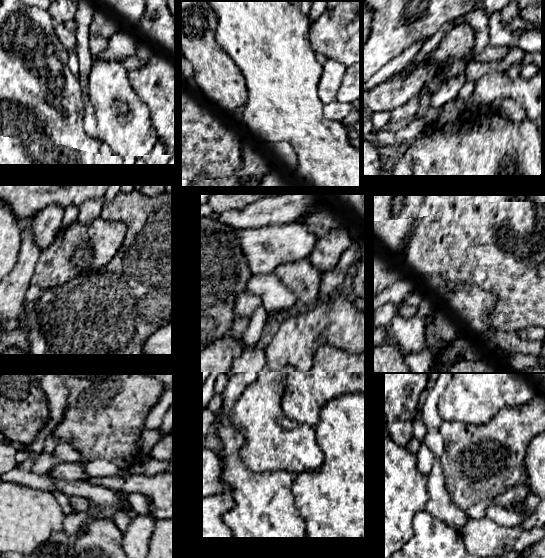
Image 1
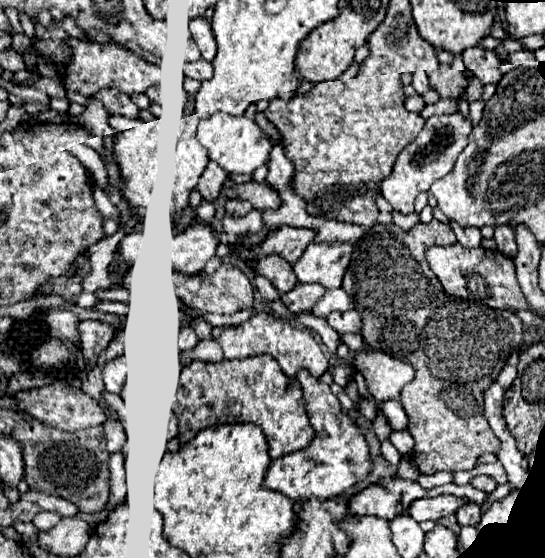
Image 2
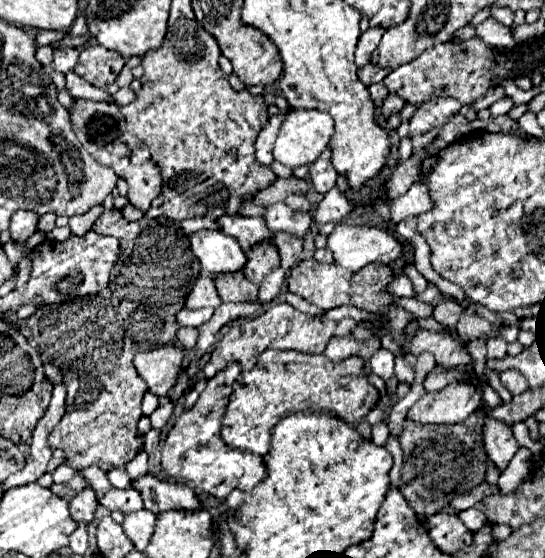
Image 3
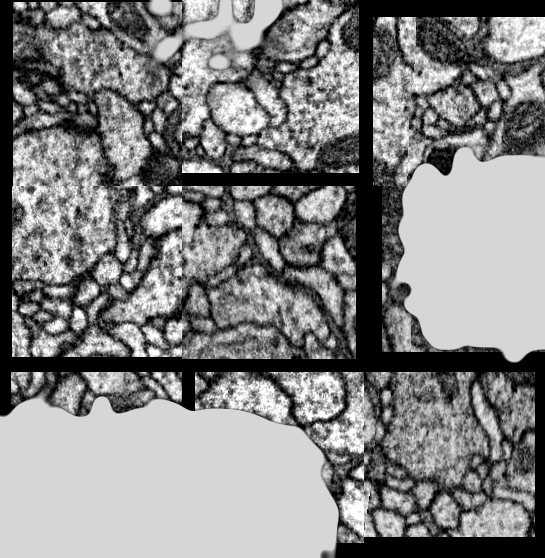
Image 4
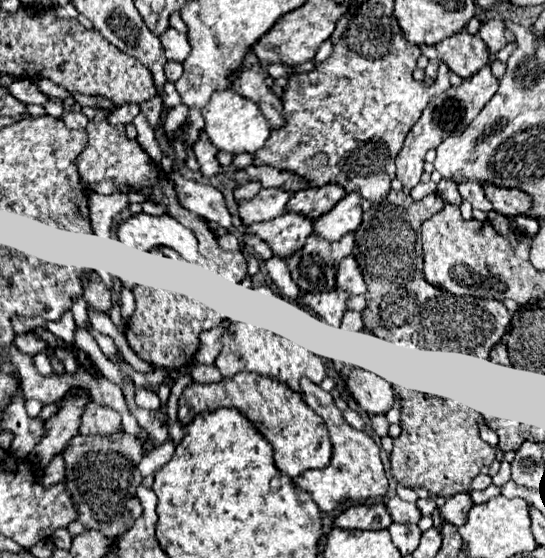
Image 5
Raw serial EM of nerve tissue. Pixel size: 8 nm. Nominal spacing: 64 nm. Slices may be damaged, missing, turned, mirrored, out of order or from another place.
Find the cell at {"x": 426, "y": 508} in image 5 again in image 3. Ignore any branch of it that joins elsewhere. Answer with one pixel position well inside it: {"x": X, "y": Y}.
{"x": 99, "y": 481}

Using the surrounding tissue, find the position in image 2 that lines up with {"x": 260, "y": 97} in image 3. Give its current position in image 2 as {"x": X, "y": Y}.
{"x": 276, "y": 102}

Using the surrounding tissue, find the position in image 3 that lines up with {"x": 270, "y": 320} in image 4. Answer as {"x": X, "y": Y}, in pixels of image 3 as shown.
{"x": 269, "y": 348}

